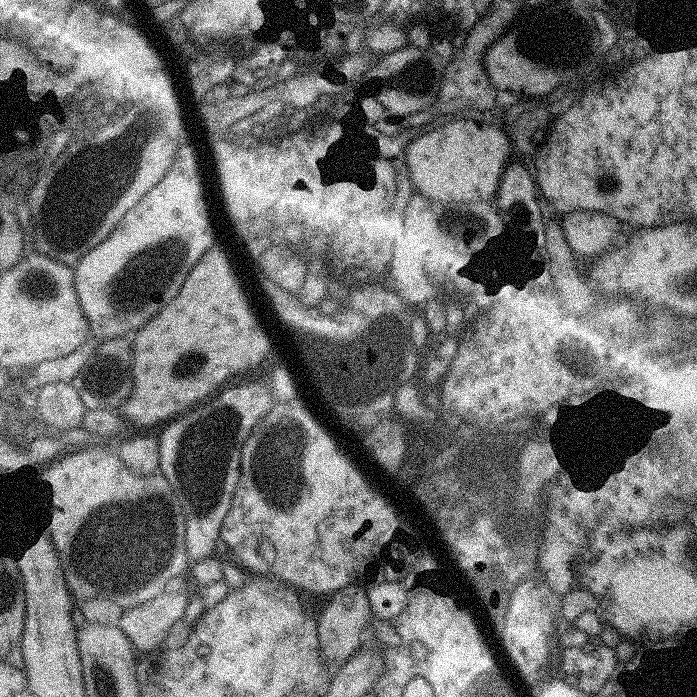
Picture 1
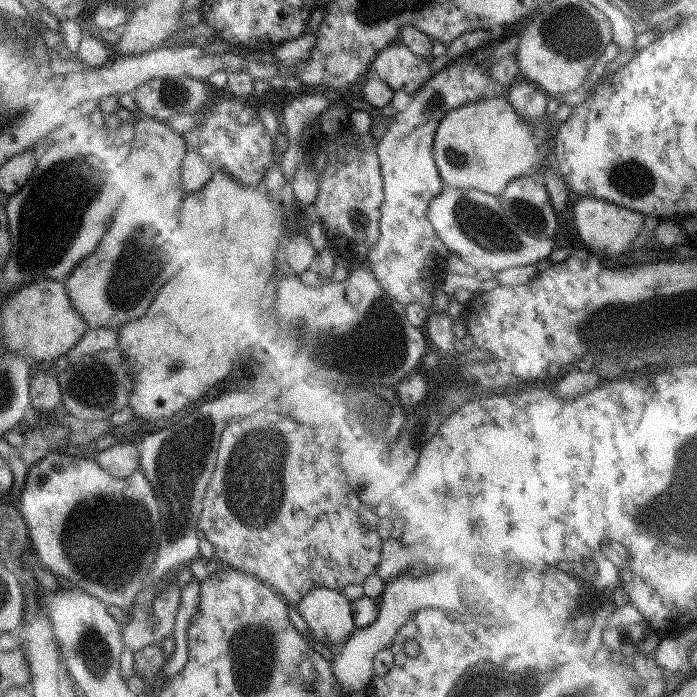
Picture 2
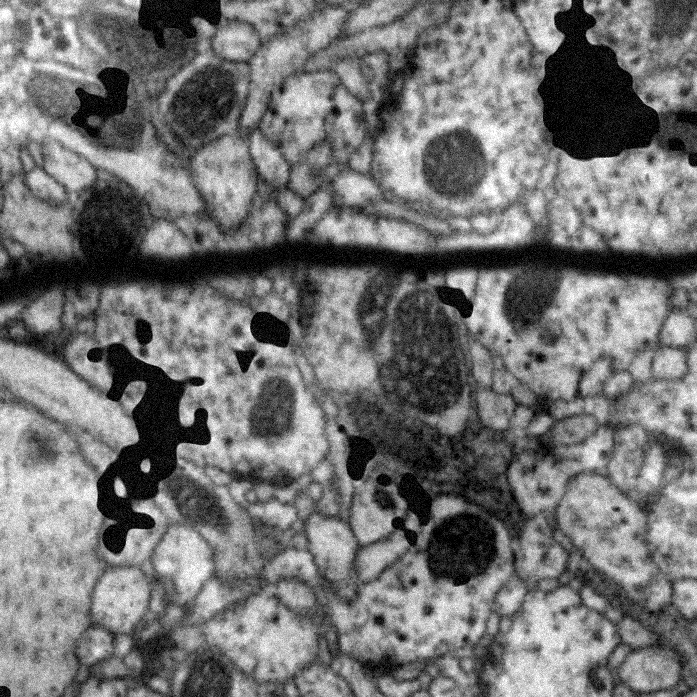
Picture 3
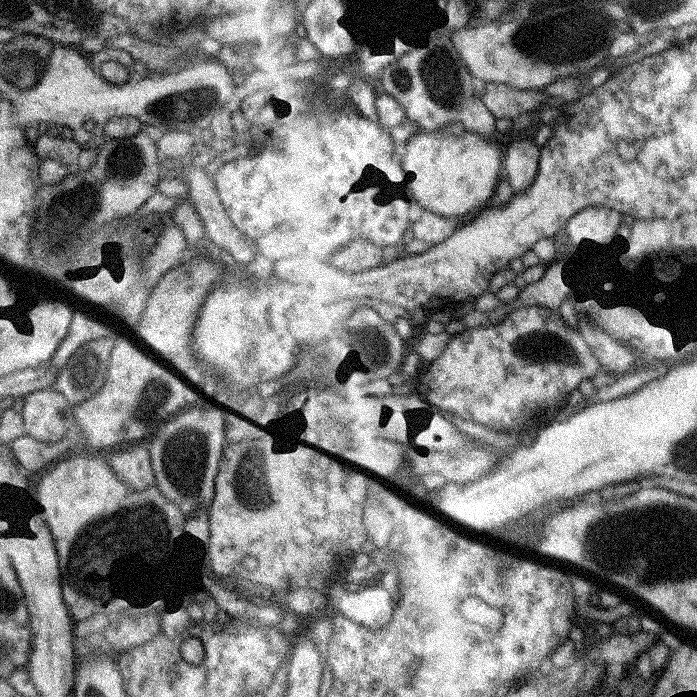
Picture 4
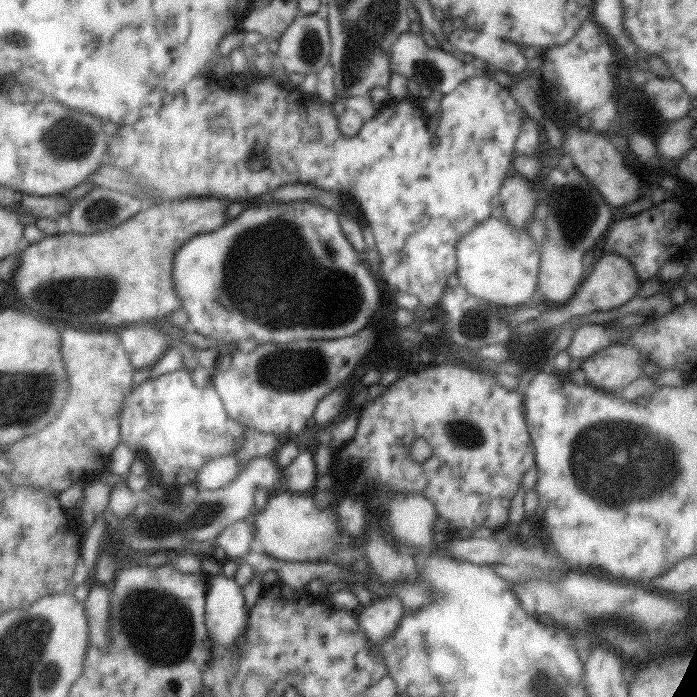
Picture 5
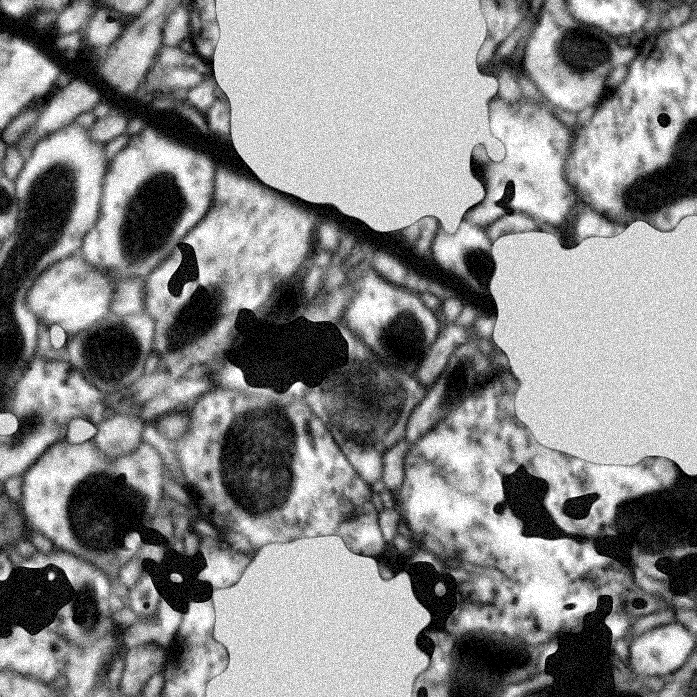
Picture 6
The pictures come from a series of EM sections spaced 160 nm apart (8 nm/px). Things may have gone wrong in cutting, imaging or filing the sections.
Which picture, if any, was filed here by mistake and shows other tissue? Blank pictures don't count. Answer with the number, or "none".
3

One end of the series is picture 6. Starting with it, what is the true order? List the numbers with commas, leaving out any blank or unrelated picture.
6, 2, 1, 4, 5

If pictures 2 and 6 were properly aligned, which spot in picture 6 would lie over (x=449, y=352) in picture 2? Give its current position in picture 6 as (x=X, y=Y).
(x=464, y=342)

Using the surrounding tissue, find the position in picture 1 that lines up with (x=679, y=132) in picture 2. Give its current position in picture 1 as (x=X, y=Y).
(x=671, y=138)

